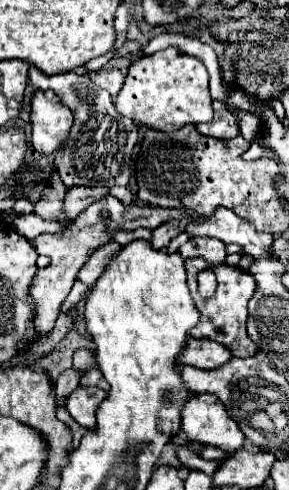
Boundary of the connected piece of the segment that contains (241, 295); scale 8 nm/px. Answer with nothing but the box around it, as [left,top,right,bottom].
[186,258,256,358]

